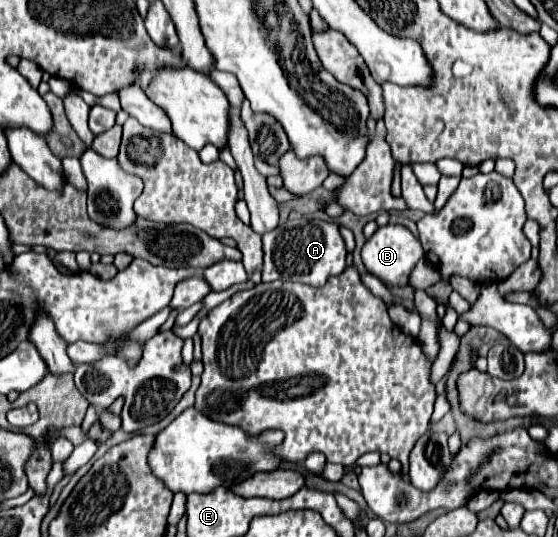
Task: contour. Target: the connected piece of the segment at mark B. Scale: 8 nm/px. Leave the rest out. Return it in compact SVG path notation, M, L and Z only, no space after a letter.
M385 225L379 227L371 239L365 241L361 249L363 263L371 275L375 275L379 281L383 281L389 287L407 287L409 275L415 269L415 265L425 257L423 247L419 239L405 227L405 225Z

